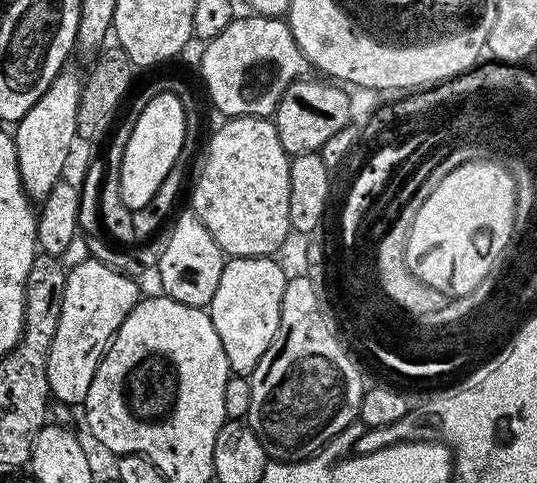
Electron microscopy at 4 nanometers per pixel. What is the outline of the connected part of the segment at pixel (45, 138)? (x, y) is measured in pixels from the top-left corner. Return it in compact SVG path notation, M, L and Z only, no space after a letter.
M72 68L62 70L51 84L51 88L47 88L47 92L43 92L43 96L35 104L35 108L31 108L31 112L27 112L27 116L23 116L21 121L16 123L17 167L25 193L29 195L30 199L43 200L51 192L51 188L55 188L55 184L62 181L64 174L61 173L64 172L65 165L69 162L69 153L73 150L73 142L78 141L77 109L79 108L82 85L83 78L80 73L77 75Z

